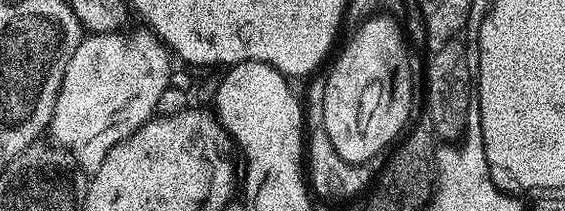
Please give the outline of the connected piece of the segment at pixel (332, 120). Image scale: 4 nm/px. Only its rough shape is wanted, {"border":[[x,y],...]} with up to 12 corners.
{"border":[[371,16],[326,76],[348,165],[402,136],[415,80],[395,18]]}

